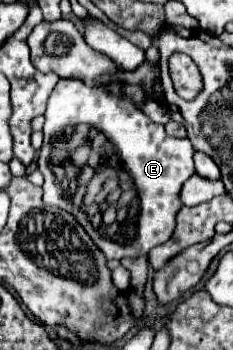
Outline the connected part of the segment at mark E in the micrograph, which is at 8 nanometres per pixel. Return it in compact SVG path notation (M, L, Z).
M70 78L60 80L56 84L56 90L52 90L52 94L48 98L48 108L44 112L44 116L46 116L44 144L40 148L40 158L38 158L38 170L44 174L44 186L42 186L44 188L44 202L50 206L58 206L62 210L74 212L74 208L70 208L70 202L64 198L64 192L58 186L56 176L50 168L52 142L56 142L56 138L62 134L62 130L66 126L88 124L88 126L98 128L114 144L126 172L130 174L130 178L136 186L138 200L140 200L140 212L138 212L138 220L136 220L134 242L120 244L120 242L114 242L114 240L102 238L102 236L92 238L100 246L100 250L104 250L104 256L108 260L112 260L112 258L122 260L124 256L144 256L154 246L166 242L172 236L172 230L176 226L176 210L180 210L180 204L182 204L178 198L178 192L180 192L184 180L188 180L194 174L192 142L188 138L180 140L180 138L168 136L164 132L164 126L152 122L148 116L144 116L138 110L138 105L149 100L139 84L119 83L122 84L122 89L128 98L108 96L102 90L102 86L90 88L80 80L70 80Z

